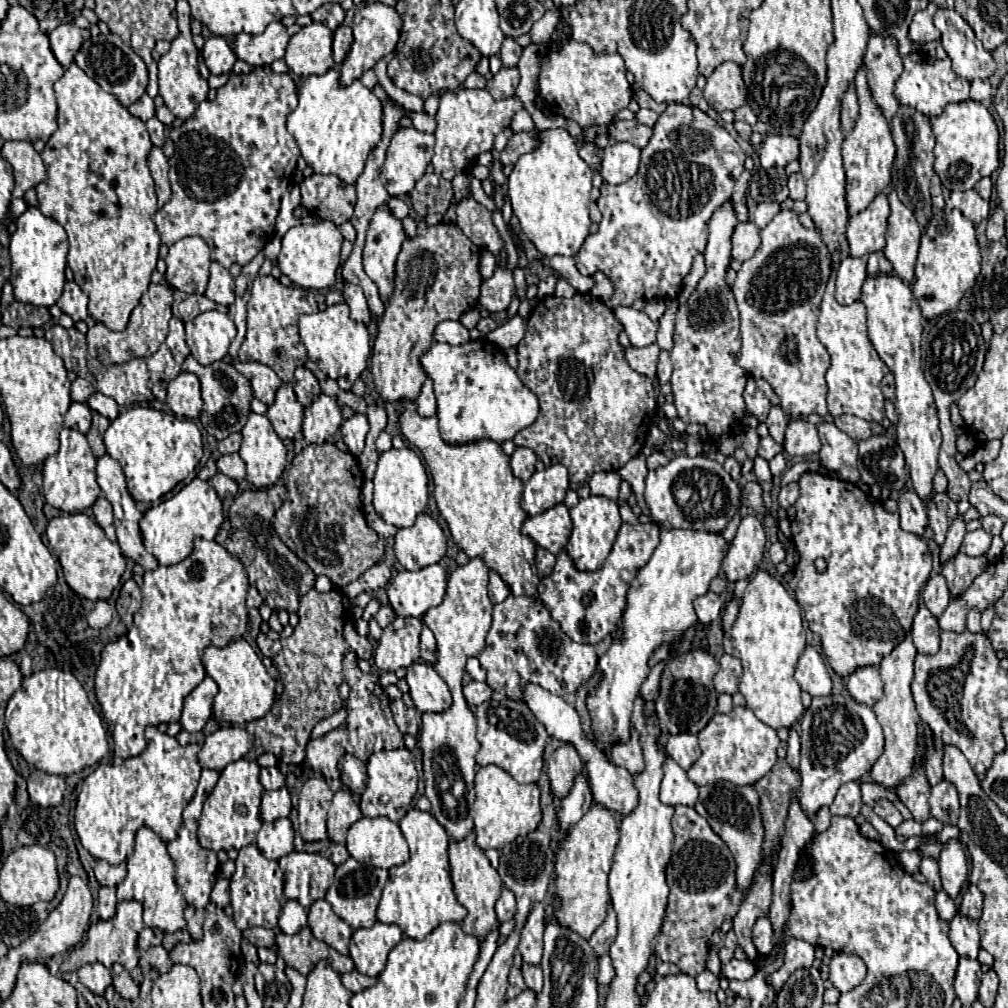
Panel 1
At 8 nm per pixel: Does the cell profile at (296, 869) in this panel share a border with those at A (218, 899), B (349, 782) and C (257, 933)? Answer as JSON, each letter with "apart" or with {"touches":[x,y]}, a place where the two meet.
{"A":"apart","B":"apart","C":"apart"}

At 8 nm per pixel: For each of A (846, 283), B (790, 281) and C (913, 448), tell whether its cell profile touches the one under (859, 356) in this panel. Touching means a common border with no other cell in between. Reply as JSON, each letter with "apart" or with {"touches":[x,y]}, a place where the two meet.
{"A":{"touches":[835,297]},"B":{"touches":[823,344]},"C":{"touches":[869,337]}}

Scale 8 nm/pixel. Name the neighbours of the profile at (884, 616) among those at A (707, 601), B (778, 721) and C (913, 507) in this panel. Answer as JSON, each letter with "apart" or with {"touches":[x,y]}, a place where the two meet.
{"A":"apart","B":{"touches":[800,606]},"C":{"touches":[906,530]}}

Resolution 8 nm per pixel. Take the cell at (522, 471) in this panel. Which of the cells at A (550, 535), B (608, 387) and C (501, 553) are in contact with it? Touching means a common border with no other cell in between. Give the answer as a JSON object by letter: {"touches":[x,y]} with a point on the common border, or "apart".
{"A":"apart","B":{"touches":[530,449]},"C":{"touches":[513,471]}}

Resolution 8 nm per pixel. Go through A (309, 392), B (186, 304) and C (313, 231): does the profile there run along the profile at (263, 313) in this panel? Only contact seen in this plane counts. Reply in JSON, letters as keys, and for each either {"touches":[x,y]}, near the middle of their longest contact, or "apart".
{"A":{"touches":[294,372]},"B":"apart","C":{"touches":[304,288]}}

